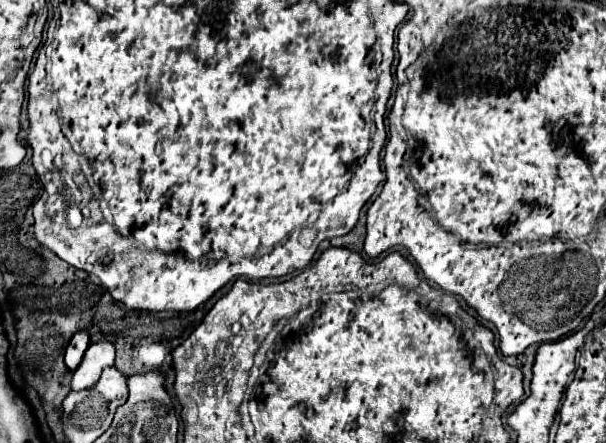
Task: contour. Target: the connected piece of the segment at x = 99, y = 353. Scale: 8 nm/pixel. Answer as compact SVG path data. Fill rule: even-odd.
M100 340L90 344L90 348L86 350L86 356L82 358L80 366L74 370L74 378L72 378L72 390L84 390L90 384L98 382L102 370L106 366L114 364L114 344L108 340Z

